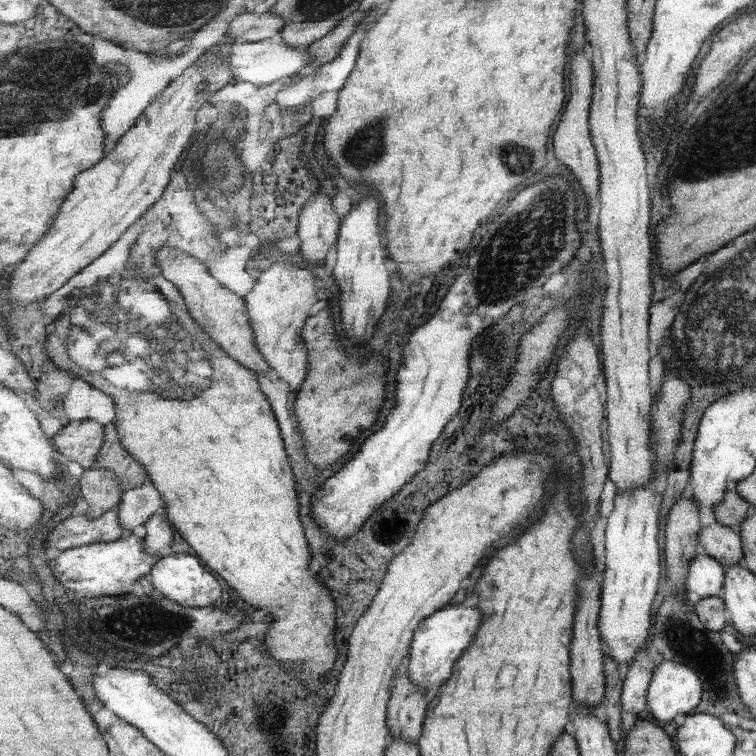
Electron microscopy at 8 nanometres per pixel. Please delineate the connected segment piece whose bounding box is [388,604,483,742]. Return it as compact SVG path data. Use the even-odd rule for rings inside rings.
M453 604L428 616L417 627L408 660L397 671L397 677L393 679L393 696L389 699L388 708L391 738L401 737L405 741L419 742L423 734L429 702L431 702L427 688L433 689L443 684L447 678L451 678L455 662L463 656L463 650L467 650L473 644L481 624L483 624L483 612L479 608Z

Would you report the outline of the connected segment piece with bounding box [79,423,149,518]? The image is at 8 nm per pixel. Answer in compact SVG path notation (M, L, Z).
M109 423L105 427L105 442L100 454L97 456L96 467L87 469L81 478L81 496L89 505L85 515L97 518L108 510L119 506L121 496L127 489L143 486L149 475L146 466L137 461L129 449L125 449L117 423Z

